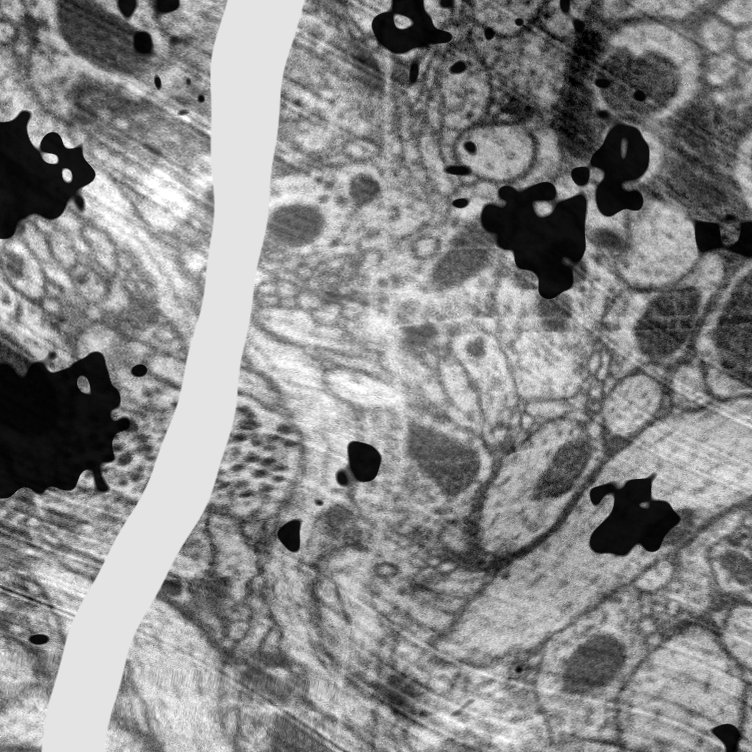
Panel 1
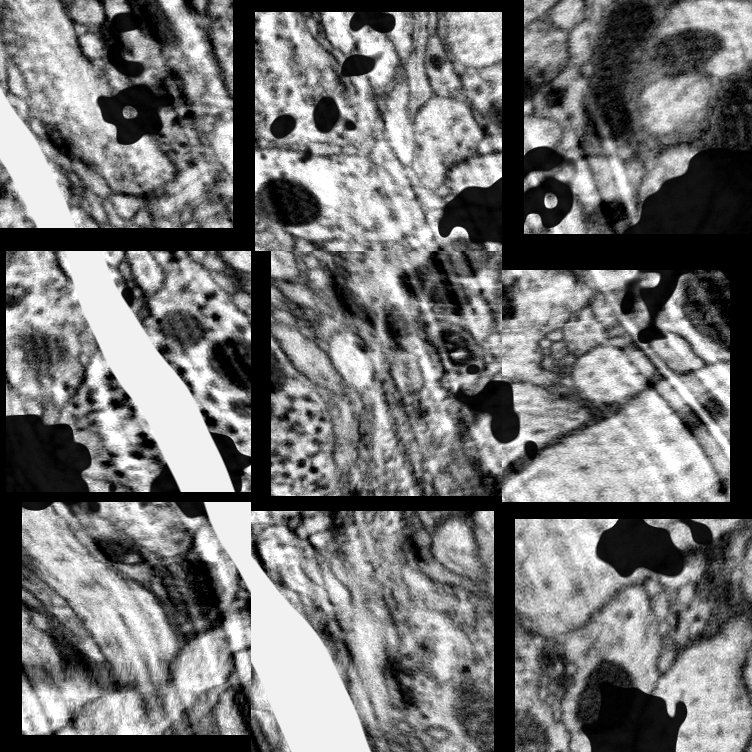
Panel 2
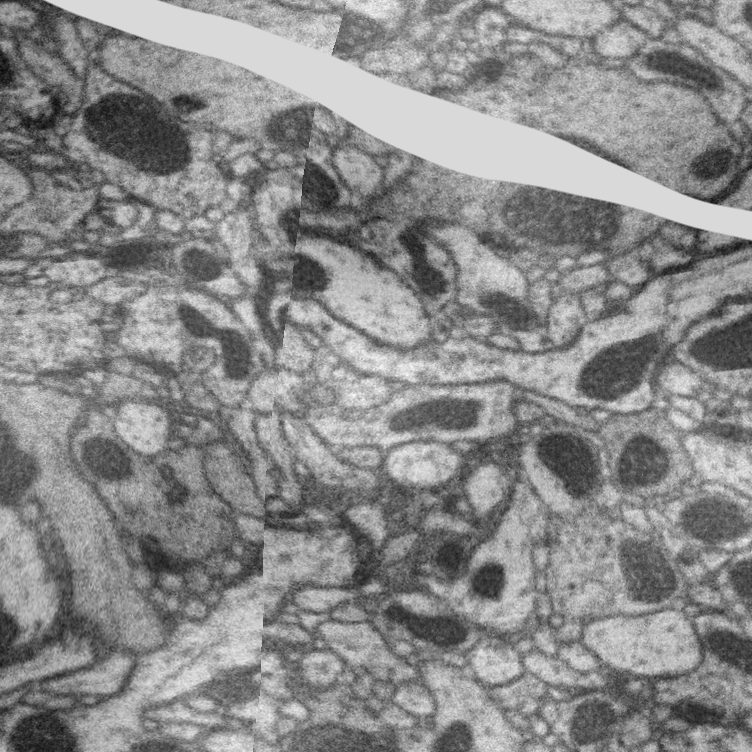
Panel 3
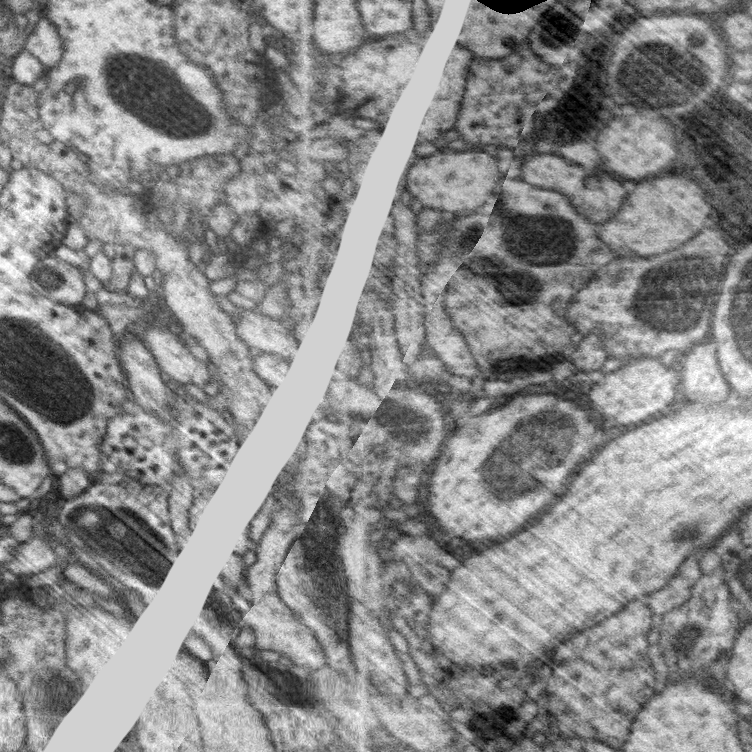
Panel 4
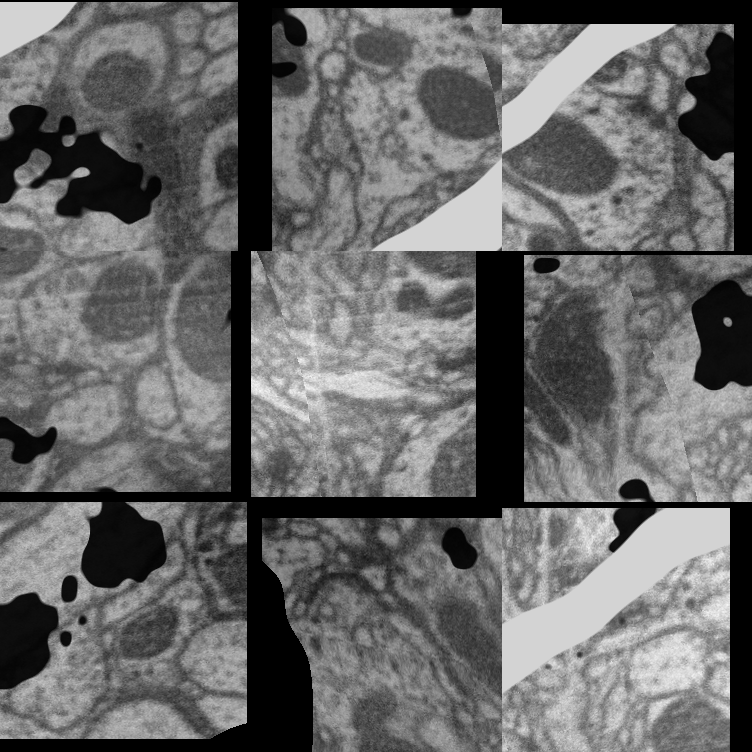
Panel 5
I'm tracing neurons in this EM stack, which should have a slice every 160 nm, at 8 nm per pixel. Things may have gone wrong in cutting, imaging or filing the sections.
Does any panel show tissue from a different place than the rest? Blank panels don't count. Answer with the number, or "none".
3

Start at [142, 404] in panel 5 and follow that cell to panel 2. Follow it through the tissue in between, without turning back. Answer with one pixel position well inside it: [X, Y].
[673, 350]

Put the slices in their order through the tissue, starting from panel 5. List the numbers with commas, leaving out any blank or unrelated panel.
5, 4, 1, 2

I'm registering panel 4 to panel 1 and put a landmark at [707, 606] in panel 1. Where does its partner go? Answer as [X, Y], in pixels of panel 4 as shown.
[723, 627]

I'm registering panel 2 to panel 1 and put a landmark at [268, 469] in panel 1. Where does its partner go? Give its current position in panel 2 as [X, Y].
[305, 444]

